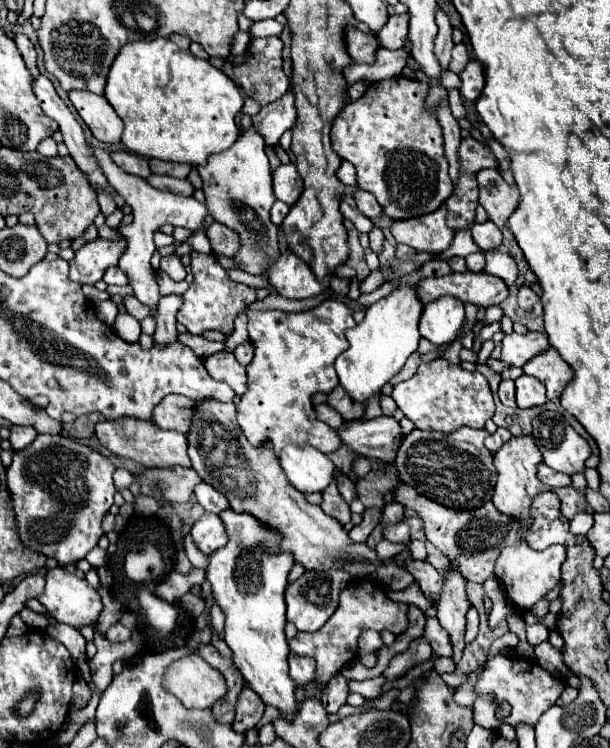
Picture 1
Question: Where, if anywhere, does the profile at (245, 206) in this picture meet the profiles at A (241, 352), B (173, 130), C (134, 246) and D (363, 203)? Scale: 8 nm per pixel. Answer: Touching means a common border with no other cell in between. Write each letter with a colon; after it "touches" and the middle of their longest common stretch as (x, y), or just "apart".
A: apart
B: touches (222, 151)
C: touches (207, 207)
D: apart

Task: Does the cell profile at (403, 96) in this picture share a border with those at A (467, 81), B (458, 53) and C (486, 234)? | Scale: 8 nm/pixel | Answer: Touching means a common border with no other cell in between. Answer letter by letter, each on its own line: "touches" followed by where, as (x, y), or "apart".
A: apart
B: apart
C: apart

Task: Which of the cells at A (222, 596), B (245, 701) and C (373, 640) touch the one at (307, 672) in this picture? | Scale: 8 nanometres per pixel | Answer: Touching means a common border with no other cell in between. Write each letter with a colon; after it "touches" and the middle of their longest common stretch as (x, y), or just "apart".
A: touches (288, 671)
B: apart
C: apart

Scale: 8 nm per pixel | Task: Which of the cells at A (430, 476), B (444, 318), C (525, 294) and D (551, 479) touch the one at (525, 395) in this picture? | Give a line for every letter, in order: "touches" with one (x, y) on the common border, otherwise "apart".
A: apart
B: apart
C: apart
D: apart

